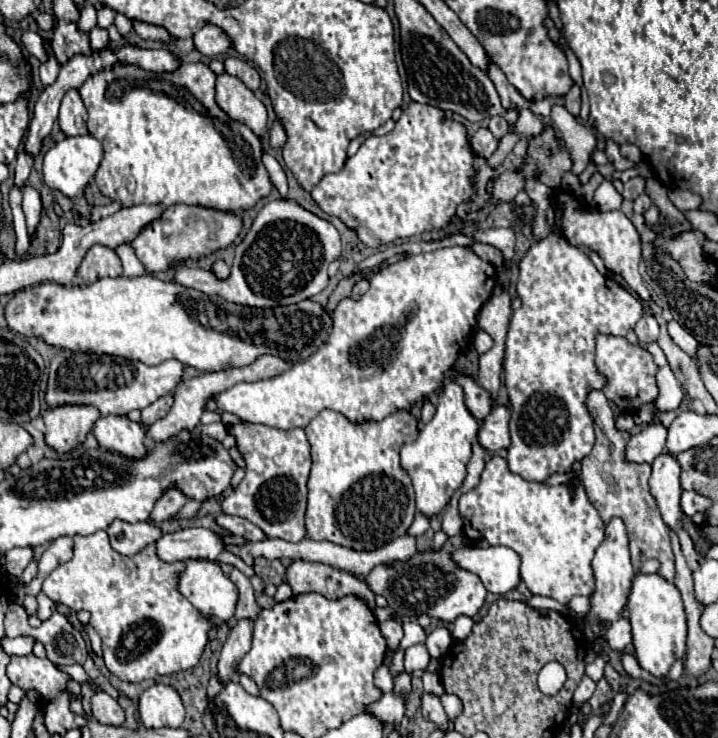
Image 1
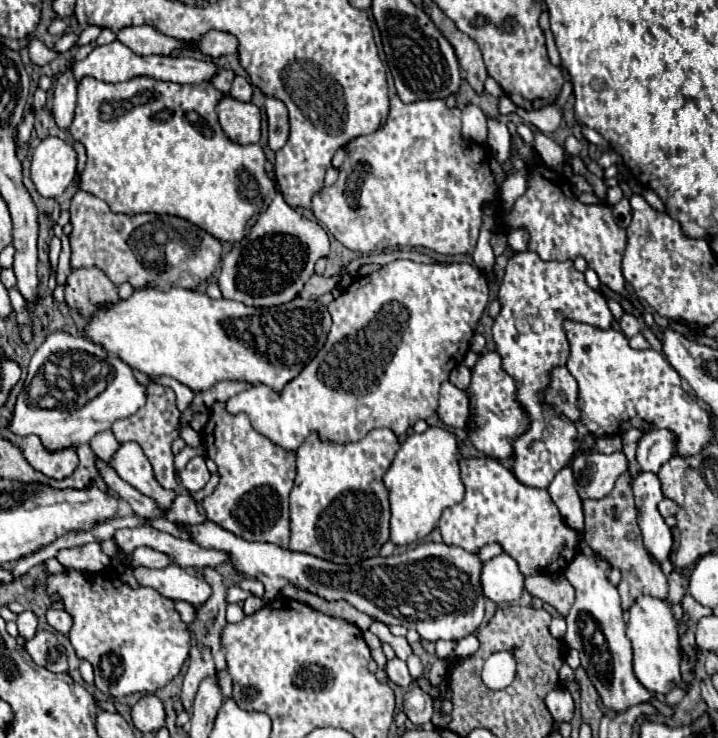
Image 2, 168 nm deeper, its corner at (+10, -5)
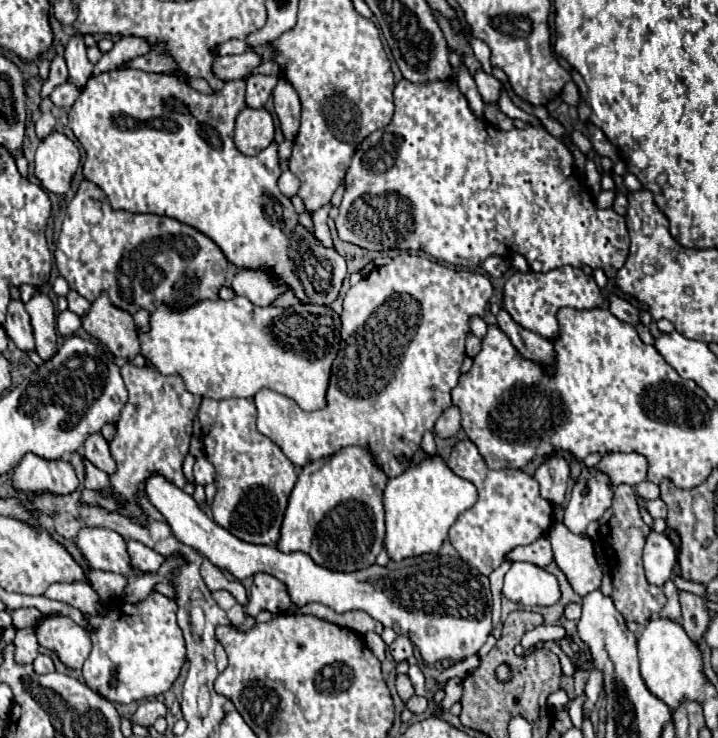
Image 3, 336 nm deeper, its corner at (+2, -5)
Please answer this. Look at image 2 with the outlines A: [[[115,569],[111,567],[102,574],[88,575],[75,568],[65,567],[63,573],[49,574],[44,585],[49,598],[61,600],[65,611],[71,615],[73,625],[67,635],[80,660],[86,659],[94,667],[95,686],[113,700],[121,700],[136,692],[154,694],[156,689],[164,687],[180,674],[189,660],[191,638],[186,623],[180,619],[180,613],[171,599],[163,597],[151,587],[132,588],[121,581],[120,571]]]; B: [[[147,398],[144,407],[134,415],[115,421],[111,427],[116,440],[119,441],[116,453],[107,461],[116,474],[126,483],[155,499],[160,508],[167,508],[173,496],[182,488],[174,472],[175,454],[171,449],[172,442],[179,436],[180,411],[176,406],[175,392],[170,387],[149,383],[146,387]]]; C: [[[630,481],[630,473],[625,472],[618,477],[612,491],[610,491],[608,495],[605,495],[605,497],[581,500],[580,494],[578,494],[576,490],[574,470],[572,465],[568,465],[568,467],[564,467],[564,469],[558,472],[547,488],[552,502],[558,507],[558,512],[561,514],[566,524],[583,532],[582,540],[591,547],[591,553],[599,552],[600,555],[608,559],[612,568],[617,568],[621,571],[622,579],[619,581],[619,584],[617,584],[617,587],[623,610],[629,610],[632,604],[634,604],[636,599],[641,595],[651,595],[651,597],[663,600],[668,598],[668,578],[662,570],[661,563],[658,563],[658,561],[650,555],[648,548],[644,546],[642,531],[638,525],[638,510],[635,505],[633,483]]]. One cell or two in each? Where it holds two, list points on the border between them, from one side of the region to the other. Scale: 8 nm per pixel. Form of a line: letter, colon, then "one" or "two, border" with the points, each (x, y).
A: one
B: two, border (119, 443), (133, 440), (142, 449), (151, 465), (154, 478), (165, 489), (176, 492)
C: two, border (582, 500), (583, 515), (582, 530)

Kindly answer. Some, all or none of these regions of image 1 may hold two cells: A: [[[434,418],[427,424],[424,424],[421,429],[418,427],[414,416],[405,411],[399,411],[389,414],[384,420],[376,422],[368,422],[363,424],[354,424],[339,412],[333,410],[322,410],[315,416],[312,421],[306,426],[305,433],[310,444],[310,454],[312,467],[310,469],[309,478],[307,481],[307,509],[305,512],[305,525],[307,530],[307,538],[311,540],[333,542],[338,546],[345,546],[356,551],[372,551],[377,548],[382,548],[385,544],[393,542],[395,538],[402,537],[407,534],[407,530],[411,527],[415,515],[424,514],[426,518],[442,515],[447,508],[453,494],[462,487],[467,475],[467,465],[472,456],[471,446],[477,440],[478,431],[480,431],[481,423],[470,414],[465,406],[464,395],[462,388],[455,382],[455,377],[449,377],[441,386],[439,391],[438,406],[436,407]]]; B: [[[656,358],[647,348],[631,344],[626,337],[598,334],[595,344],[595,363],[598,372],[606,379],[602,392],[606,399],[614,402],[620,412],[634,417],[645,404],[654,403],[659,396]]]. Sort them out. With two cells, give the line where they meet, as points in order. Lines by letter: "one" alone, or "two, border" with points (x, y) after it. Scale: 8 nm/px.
A: two, border (419, 429), (417, 436), (399, 450), (401, 468), (408, 475), (413, 489), (415, 514)
B: one

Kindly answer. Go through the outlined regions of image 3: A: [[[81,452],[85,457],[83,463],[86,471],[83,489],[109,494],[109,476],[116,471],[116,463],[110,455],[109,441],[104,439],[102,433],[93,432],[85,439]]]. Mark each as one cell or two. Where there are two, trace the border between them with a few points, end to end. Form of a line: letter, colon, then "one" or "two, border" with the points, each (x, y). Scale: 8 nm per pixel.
A: two, border (85, 458), (97, 466), (109, 475)

